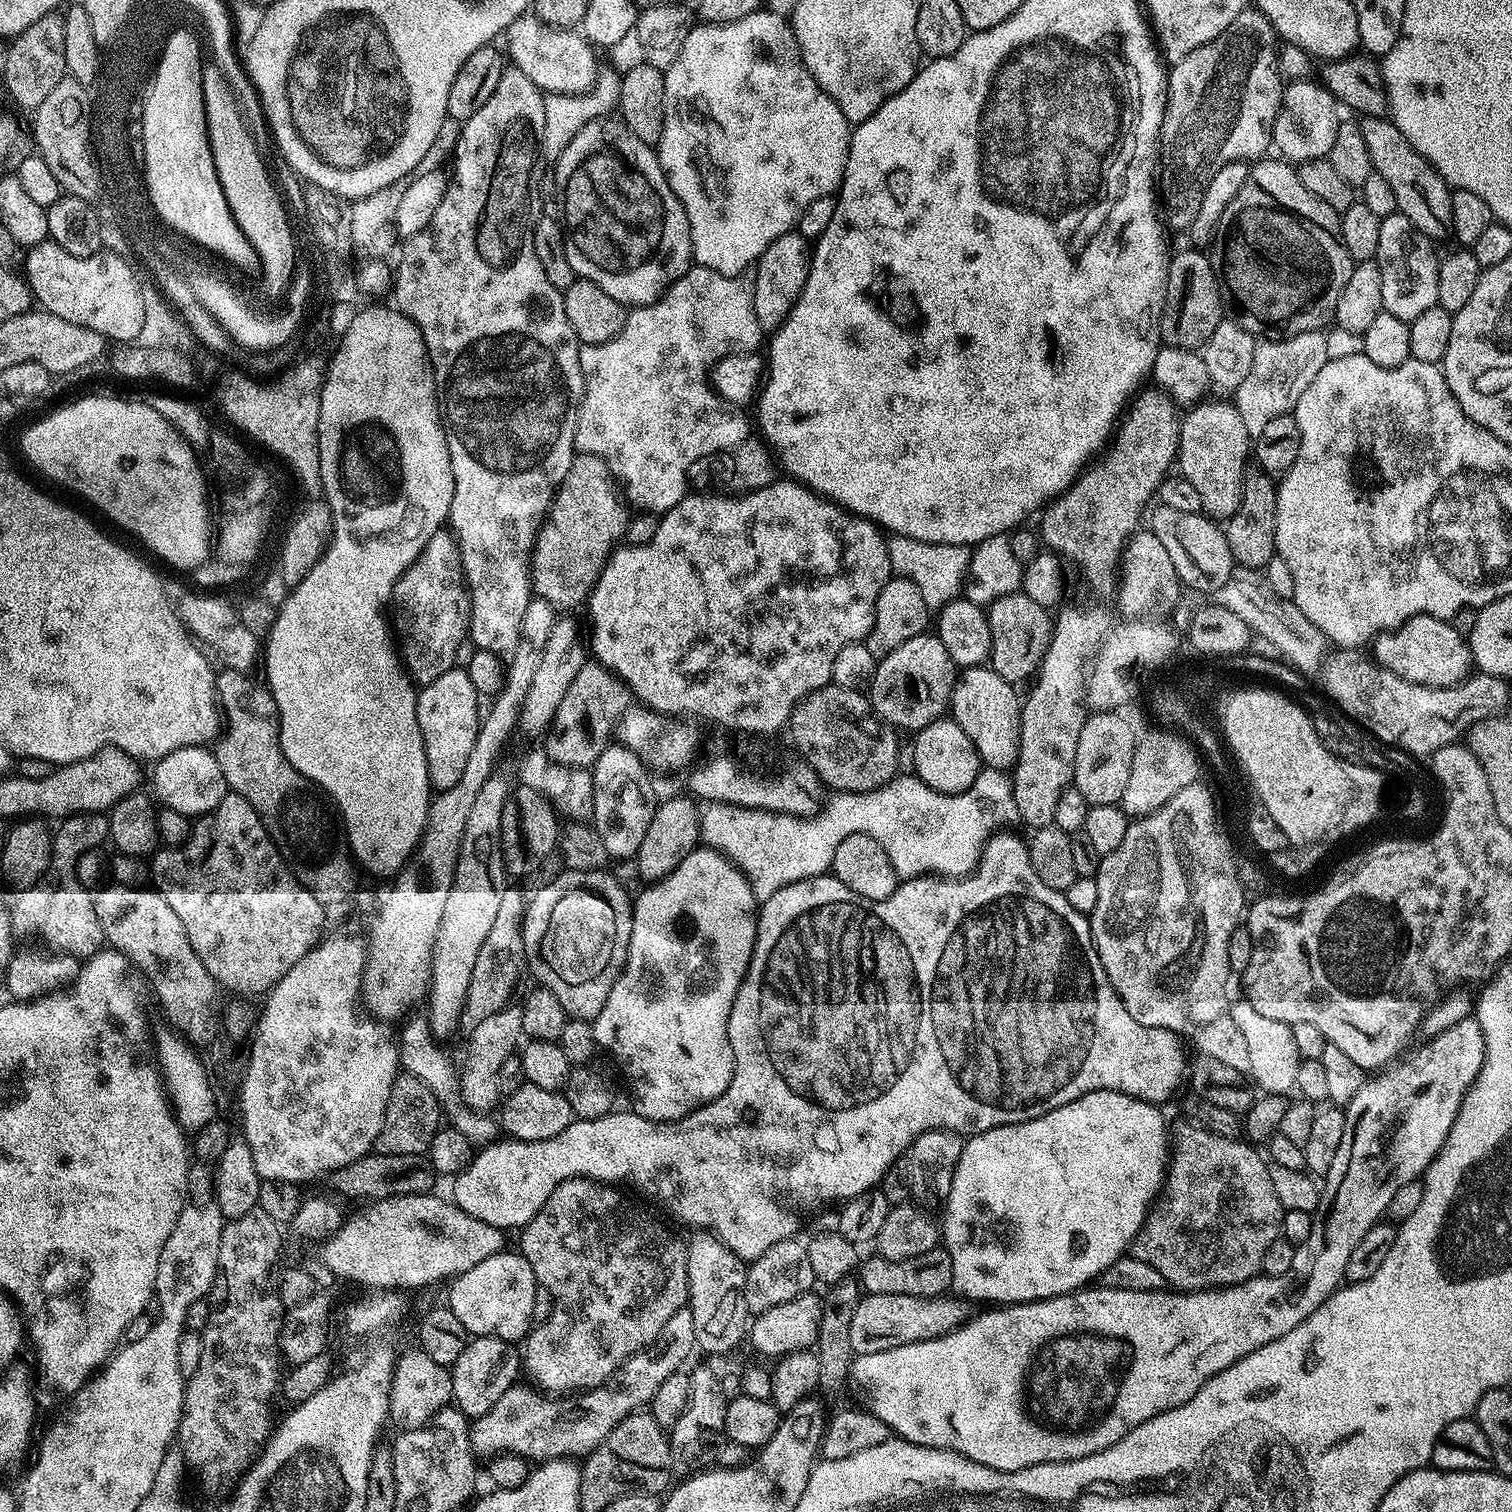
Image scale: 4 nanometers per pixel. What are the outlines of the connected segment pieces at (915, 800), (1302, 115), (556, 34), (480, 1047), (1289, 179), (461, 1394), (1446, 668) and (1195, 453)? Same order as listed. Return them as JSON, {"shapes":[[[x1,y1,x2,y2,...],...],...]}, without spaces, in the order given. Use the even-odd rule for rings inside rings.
{"shapes":[[[985,767,974,778,965,792,951,796,936,792,926,786,914,774,897,775,881,788,837,792,829,795,828,805,815,815,787,816,779,812,767,812,762,808,743,808,734,804,705,803,699,809,700,837,707,847,728,860,748,880,750,890,758,902,770,899,778,890,794,882,823,876,831,869,834,850,850,834,866,834,886,850,886,858,894,866,897,877,915,878,935,874,940,878,963,878,980,863,984,846,1007,824,1017,823,1016,803,1007,771]],[[1311,79,1293,80,1285,87,1280,112,1272,127,1272,144,1281,152,1277,153,1296,166,1308,160,1322,160,1327,157,1330,146,1334,146,1334,138,1338,135,1338,126,1342,119,1338,101,1330,95,1323,83,1312,83]],[[525,14,508,27,506,33,508,48,506,56,509,61,534,82,541,92,551,94,576,95,579,92,587,92,595,82,598,75,596,68,597,49,584,39,579,31,570,28,553,28,551,24,545,24,535,14]],[[519,1006,503,1008,498,1014,490,1014,490,1018,478,1022,467,1033,468,1053,464,1056,464,1068,458,1072,458,1096,465,1100,467,1107,477,1114,485,1114,501,1103,502,1093,498,1086,498,1070,502,1070,502,1062,517,1051,522,1040,522,1010]],[[1280,158,1268,159,1261,159,1249,167,1246,182,1242,182,1242,190,1238,190,1238,194,1234,194,1234,202,1230,202,1230,206,1226,206,1216,227,1216,239,1210,245,1210,259,1216,281,1220,283,1221,293,1236,323,1241,324,1251,336,1265,340,1285,340,1298,334,1327,329,1335,321,1338,298,1342,298,1342,290,1350,279,1354,263,1340,235,1341,213,1326,206,1326,202,1322,202,1322,198,1314,198,1314,194,1310,194,1310,190,1306,190,1306,186,1302,186,1296,168,1291,163]],[[478,1336,469,1339,468,1345,458,1354,458,1362,453,1364,452,1398,455,1407,459,1408,465,1416,475,1418,486,1414,506,1394,506,1390,517,1383,516,1371,522,1368,522,1360,511,1343,499,1340,493,1336]],[[1415,616,1401,628,1380,633,1371,645,1370,652,1377,664,1398,674,1398,678,1418,686,1449,688,1467,680,1474,668,1467,639,1454,630,1452,623,1433,616]],[[1201,402,1189,407,1185,411,1188,413,1183,413,1178,472,1186,478,1186,482,1191,482,1197,488,1202,498,1203,515,1217,522,1227,522,1238,510,1242,498,1244,470,1250,456,1250,437,1235,403,1208,403]]]}

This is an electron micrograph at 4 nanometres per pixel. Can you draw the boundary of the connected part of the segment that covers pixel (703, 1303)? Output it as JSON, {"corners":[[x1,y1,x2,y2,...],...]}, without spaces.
{"corners":[[714,1234,696,1235,698,1236,694,1237,692,1241,689,1239,686,1244,686,1263,688,1265,688,1303,686,1307,692,1312,692,1329,696,1335,696,1348,699,1349,699,1351,702,1350,704,1352,728,1352,731,1350,731,1348,738,1347,740,1344,740,1339,742,1339,743,1336,745,1339,746,1336,746,1324,743,1324,742,1321,735,1320,735,1318,732,1317,732,1311,734,1311,736,1307,739,1309,742,1304,741,1289,744,1287,744,1273,746,1271,746,1264,745,1261,739,1260,738,1257,736,1257,735,1254,733,1254,730,1249,728,1249,726,1245,724,1245,724,1243,722,1243]]}

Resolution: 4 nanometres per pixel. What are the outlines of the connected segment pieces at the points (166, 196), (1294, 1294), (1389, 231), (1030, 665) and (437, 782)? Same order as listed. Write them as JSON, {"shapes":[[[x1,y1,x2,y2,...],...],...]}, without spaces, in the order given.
{"shapes":[[[188,35,165,42,155,69,148,115,142,122,144,170,151,177,156,205,172,224,251,270,256,268,257,254,227,204,208,140,200,48,201,41]],[[1469,1018,1450,1026,1450,1030,1442,1030,1442,1034,1425,1039,1423,1043,1424,1045,1417,1052,1410,1053,1401,1064,1393,1063,1379,1074,1373,1075,1376,1076,1373,1080,1372,1077,1365,1079,1362,1090,1358,1090,1356,1097,1346,1106,1344,1117,1349,1124,1350,1139,1346,1144,1348,1161,1344,1164,1344,1177,1341,1178,1340,1185,1337,1186,1336,1193,1328,1204,1324,1224,1319,1223,1313,1227,1312,1236,1306,1238,1306,1242,1299,1244,1294,1254,1294,1266,1290,1266,1286,1274,1277,1276,1257,1274,1241,1284,1229,1284,1226,1288,1206,1288,1203,1292,1179,1290,1139,1292,1088,1286,1083,1290,1070,1292,1067,1296,1052,1296,1048,1300,1037,1300,1031,1304,996,1306,991,1309,993,1312,984,1312,978,1317,975,1315,961,1328,956,1328,937,1340,898,1346,894,1350,882,1350,878,1354,856,1356,849,1370,847,1391,852,1391,861,1400,857,1401,867,1411,882,1418,882,1422,886,1422,899,1439,908,1440,911,1444,921,1444,927,1448,948,1448,951,1452,962,1454,982,1466,1007,1472,1050,1462,1086,1458,1090,1454,1114,1446,1114,1442,1118,1442,1127,1432,1134,1430,1142,1422,1190,1402,1190,1398,1198,1394,1198,1390,1207,1380,1214,1378,1222,1370,1234,1366,1234,1362,1246,1358,1246,1354,1254,1354,1254,1350,1266,1346,1266,1342,1274,1342,1274,1338,1282,1338,1282,1334,1290,1334,1290,1330,1294,1330,1298,1322,1310,1318,1310,1314,1314,1314,1314,1310,1318,1310,1318,1306,1322,1306,1322,1302,1326,1302,1326,1298,1341,1287,1346,1262,1350,1262,1350,1253,1354,1251,1354,1246,1358,1246,1358,1242,1362,1242,1362,1234,1366,1234,1366,1230,1374,1227,1387,1213,1390,1198,1394,1198,1394,1194,1402,1190,1402,1186,1419,1181,1427,1170,1428,1163,1440,1152,1440,1147,1446,1142,1450,1126,1458,1114,1468,1086,1479,1072,1479,1063,1484,1059,1484,1040,1481,1037,1480,1023,1475,1018]],[[1398,210,1394,214,1383,217,1378,230,1378,248,1376,265,1382,270,1382,306,1384,311,1394,314,1394,318,1402,318,1411,322,1418,314,1437,307,1438,270,1441,257,1436,256,1437,245,1422,234]],[[1023,591,1011,592,1008,596,987,605,988,621,990,622,990,646,992,655,990,667,1006,682,1020,686,1024,679,1035,677,1040,663,1048,653,1048,647,1052,642,1054,620,1050,617,1049,609,1038,606,1034,598,1025,596]],[[453,666,449,672,423,685,416,694,416,717,422,736,428,767,428,783,433,789,449,788,462,778,462,770,470,758,474,738,482,719,481,697,474,690,467,671]]]}

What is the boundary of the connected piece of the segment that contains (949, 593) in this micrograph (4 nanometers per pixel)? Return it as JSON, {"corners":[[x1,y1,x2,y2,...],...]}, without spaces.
{"corners":[[893,535,888,540,891,570,895,577,910,580,921,591,929,611,938,612,963,591,967,579,971,549,963,544,923,543,906,536]]}

